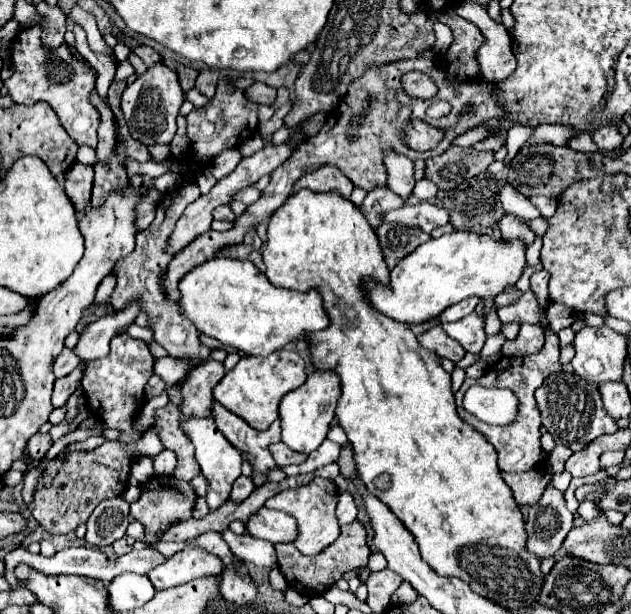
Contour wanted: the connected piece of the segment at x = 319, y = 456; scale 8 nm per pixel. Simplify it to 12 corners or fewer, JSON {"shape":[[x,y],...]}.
{"shape":[[325,439],[304,463],[283,467],[287,476],[306,474],[338,459],[340,446]]}

